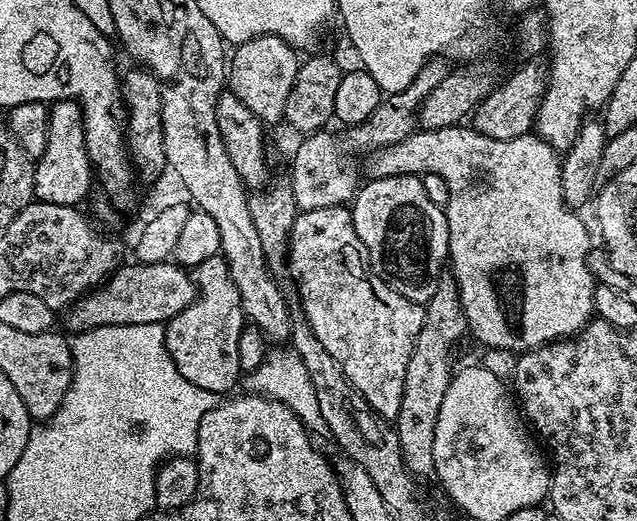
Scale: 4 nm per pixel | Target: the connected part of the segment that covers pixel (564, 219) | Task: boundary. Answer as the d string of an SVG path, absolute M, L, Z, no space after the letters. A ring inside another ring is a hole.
M460 123L445 129L423 129L410 133L401 143L395 143L385 150L376 152L373 160L375 160L375 165L365 169L366 176L373 181L397 175L413 177L425 173L441 175L441 179L445 179L445 184L449 186L449 203L445 206L447 226L449 227L449 247L447 248L449 273L455 278L459 287L459 298L465 311L470 336L475 336L480 341L480 346L488 349L504 349L516 355L527 353L531 349L549 345L553 341L574 338L593 319L595 311L593 291L597 282L594 273L587 265L587 258L593 248L593 242L591 242L590 235L587 234L586 223L579 218L580 214L570 205L563 203L561 157L555 148L543 141L542 137L528 135L517 139L489 139L487 135L478 133L474 127Z

